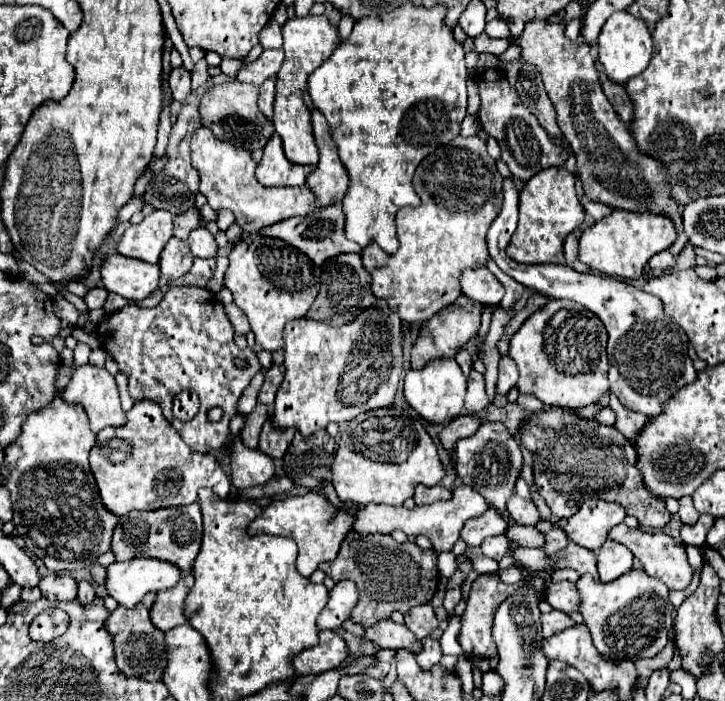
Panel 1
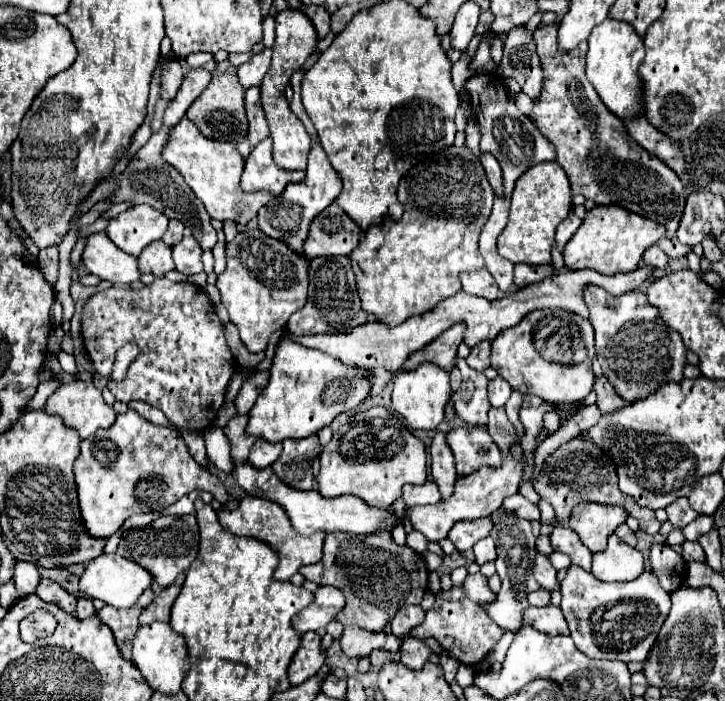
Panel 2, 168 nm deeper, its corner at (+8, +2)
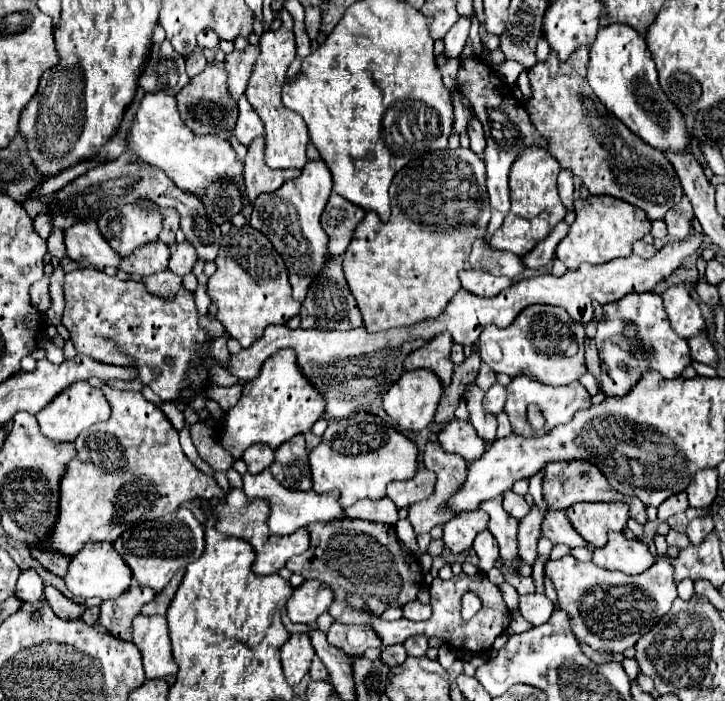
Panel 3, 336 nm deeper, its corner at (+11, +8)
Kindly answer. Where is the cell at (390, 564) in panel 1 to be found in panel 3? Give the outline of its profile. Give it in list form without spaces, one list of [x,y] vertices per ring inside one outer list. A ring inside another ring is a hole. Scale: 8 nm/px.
[[[344,518],[344,522],[316,522],[312,526],[308,526],[310,532],[310,548],[302,554],[302,556],[292,556],[286,562],[286,568],[294,574],[300,574],[302,578],[314,578],[314,580],[322,580],[328,582],[336,594],[336,602],[328,608],[330,616],[336,622],[342,624],[362,624],[362,626],[370,626],[374,616],[382,616],[382,612],[386,608],[402,608],[406,602],[416,600],[416,594],[422,586],[422,568],[420,568],[420,560],[416,554],[404,552],[400,548],[398,536],[394,526],[390,524],[380,524],[380,522],[370,522],[370,520],[354,520],[354,518]],[[350,594],[356,594],[364,600],[366,610],[358,610],[352,608],[346,600]]]

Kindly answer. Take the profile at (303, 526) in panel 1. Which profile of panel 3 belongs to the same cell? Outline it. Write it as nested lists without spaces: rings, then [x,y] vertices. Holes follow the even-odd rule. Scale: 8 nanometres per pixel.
[[[232,488],[224,502],[214,502],[214,516],[218,516],[218,524],[216,530],[224,532],[228,536],[238,536],[244,538],[246,542],[252,544],[252,548],[256,550],[256,562],[254,562],[254,572],[256,574],[276,574],[280,568],[284,568],[286,560],[296,556],[296,554],[304,554],[310,546],[310,534],[308,530],[298,530],[290,536],[274,536],[268,528],[268,514],[270,514],[270,506],[266,500],[260,498],[248,498],[244,494],[244,490],[236,490]]]

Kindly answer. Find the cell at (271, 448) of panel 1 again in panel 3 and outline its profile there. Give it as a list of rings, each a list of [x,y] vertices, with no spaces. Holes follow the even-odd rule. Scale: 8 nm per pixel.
[[[256,444],[256,446],[250,446],[244,452],[242,458],[244,458],[246,466],[248,466],[248,472],[258,474],[260,470],[264,470],[264,468],[268,468],[272,464],[274,450],[268,450],[268,446],[264,446],[264,444]]]

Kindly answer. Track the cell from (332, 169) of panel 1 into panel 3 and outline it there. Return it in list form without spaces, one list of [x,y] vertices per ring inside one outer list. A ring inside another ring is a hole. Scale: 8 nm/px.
[[[310,160],[298,178],[284,182],[284,186],[280,186],[280,190],[276,192],[260,194],[252,204],[250,224],[262,234],[266,234],[270,242],[276,246],[276,250],[282,254],[290,272],[290,284],[294,288],[292,296],[298,298],[300,302],[304,300],[304,294],[314,276],[322,270],[324,262],[330,258],[330,252],[326,248],[328,236],[320,228],[320,214],[330,194],[332,194],[332,174],[326,162]]]

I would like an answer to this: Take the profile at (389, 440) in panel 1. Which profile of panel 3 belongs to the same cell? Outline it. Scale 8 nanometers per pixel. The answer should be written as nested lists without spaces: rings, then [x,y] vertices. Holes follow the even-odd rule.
[[[366,410],[332,422],[324,432],[322,442],[308,454],[308,458],[314,492],[322,494],[340,490],[340,502],[344,508],[364,498],[384,498],[388,482],[410,480],[418,470],[418,446],[380,416]]]

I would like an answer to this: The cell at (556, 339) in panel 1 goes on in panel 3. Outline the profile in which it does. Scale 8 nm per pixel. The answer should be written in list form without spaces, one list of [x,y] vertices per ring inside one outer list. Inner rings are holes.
[[[530,306],[518,314],[512,326],[504,330],[486,326],[480,334],[478,350],[482,362],[498,374],[508,374],[510,378],[524,374],[548,386],[564,386],[586,374],[584,342],[586,326],[572,320],[566,310],[556,306]]]

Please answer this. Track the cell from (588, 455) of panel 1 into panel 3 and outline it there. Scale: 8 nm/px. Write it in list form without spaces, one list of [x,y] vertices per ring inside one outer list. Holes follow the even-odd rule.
[[[572,460],[572,462],[550,462],[544,468],[544,480],[542,480],[542,494],[544,500],[548,504],[550,510],[566,510],[576,502],[620,502],[624,500],[630,506],[630,516],[640,522],[646,524],[646,506],[632,496],[614,492],[606,480],[606,476],[592,464],[586,460]]]

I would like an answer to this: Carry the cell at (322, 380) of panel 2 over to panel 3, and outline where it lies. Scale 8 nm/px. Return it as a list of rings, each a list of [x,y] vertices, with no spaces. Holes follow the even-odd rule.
[[[292,348],[280,350],[268,358],[268,362],[264,362],[264,370],[248,382],[244,390],[246,392],[242,392],[240,402],[228,410],[224,432],[218,438],[222,448],[226,448],[234,458],[240,458],[250,444],[258,442],[276,450],[288,438],[308,432],[322,418],[326,408],[324,396],[302,374]]]

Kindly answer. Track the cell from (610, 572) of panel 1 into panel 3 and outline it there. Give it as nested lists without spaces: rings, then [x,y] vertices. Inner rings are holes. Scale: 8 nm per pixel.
[[[620,532],[608,534],[608,544],[594,548],[592,562],[606,570],[620,570],[624,574],[640,574],[654,564],[654,556],[640,540],[628,540]]]

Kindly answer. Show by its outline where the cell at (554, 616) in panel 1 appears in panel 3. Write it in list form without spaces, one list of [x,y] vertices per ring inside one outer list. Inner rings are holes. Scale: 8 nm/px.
[[[544,594],[520,596],[520,614],[522,614],[532,626],[540,626],[540,624],[548,622],[552,610],[554,610],[554,604],[552,604]]]

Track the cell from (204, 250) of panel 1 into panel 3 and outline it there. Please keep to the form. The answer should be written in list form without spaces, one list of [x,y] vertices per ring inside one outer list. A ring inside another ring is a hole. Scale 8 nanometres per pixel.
[[[174,242],[174,244],[170,244],[170,264],[168,264],[168,268],[174,272],[174,274],[180,274],[180,276],[184,276],[184,274],[188,274],[188,272],[192,272],[192,266],[194,266],[194,262],[196,262],[196,250],[194,250],[194,246],[190,244],[190,242],[182,242],[182,244],[178,244],[178,242]]]

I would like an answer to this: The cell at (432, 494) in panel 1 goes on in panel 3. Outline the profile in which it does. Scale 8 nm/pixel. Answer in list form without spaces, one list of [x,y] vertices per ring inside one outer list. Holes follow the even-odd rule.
[[[420,468],[412,480],[390,482],[388,496],[398,508],[408,508],[414,502],[428,498],[434,492],[434,486],[436,486],[436,474],[432,474],[426,468]]]

